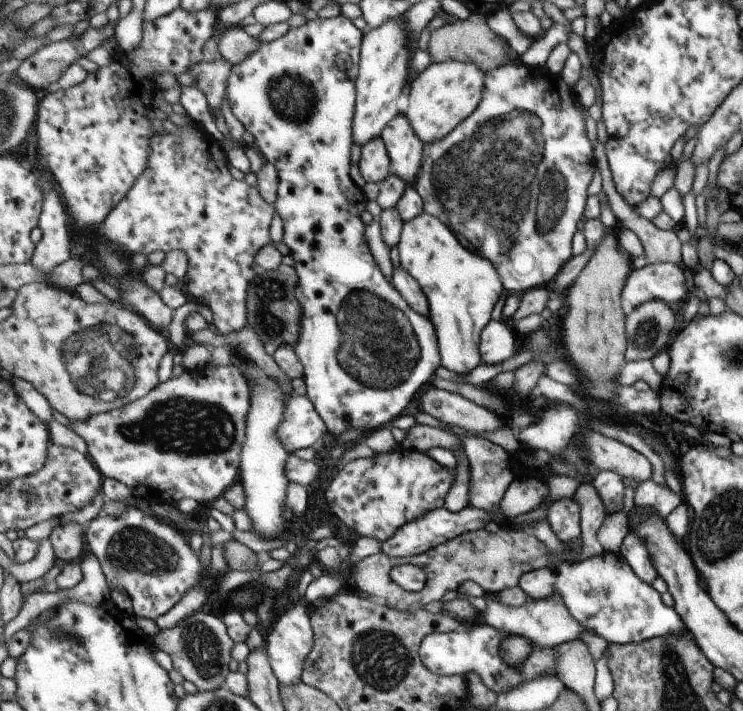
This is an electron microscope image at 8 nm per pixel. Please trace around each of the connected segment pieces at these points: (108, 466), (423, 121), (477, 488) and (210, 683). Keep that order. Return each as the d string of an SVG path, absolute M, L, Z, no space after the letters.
M233 361L227 366L207 364L204 368L185 369L181 375L157 385L146 397L87 420L70 422L70 428L85 439L89 456L104 478L126 484L134 498L149 501L152 494L169 496L174 504L183 498L193 498L207 508L241 476L250 410L251 386Z
M431 62L408 87L409 105L405 113L409 116L415 134L419 134L419 138L427 145L455 130L479 108L486 80L487 72L475 62Z
M455 434L455 436L463 440L464 454L470 460L470 465L472 468L472 483L470 484L468 506L481 510L487 510L487 512L491 512L491 516L495 518L495 522L497 524L506 524L505 518L507 518L507 516L501 512L501 500L505 498L507 489L516 479L516 477L513 476L513 472L511 472L511 468L509 467L509 459L511 456L507 456L509 453L501 446L494 444L481 436L459 436L457 434Z
M199 609L180 620L174 627L164 631L159 630L153 637L156 648L167 653L173 667L186 680L196 685L198 690L211 692L211 690L219 690L226 684L227 675L230 673L229 662L233 660L231 652L235 641L229 636L221 615L202 612Z

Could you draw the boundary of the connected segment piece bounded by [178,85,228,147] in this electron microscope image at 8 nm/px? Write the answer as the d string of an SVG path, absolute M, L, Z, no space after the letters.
M183 85L180 88L180 105L184 108L186 114L191 117L194 122L203 126L218 142L228 146L224 136L216 128L212 118L207 112L208 101L205 94L197 87Z

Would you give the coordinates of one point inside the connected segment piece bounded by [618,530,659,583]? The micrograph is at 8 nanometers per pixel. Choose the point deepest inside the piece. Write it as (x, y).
(631, 549)

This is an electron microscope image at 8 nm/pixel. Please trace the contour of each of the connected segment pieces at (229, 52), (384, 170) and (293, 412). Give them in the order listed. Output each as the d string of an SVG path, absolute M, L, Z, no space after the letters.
M242 26L222 29L216 39L221 56L227 58L231 64L243 62L247 56L255 54L265 44L258 37L249 36Z
M382 136L375 138L362 147L359 161L361 174L367 183L383 182L391 174L391 156Z
M287 395L286 417L279 426L279 438L287 450L294 453L302 448L316 448L327 431L327 424L307 395Z

